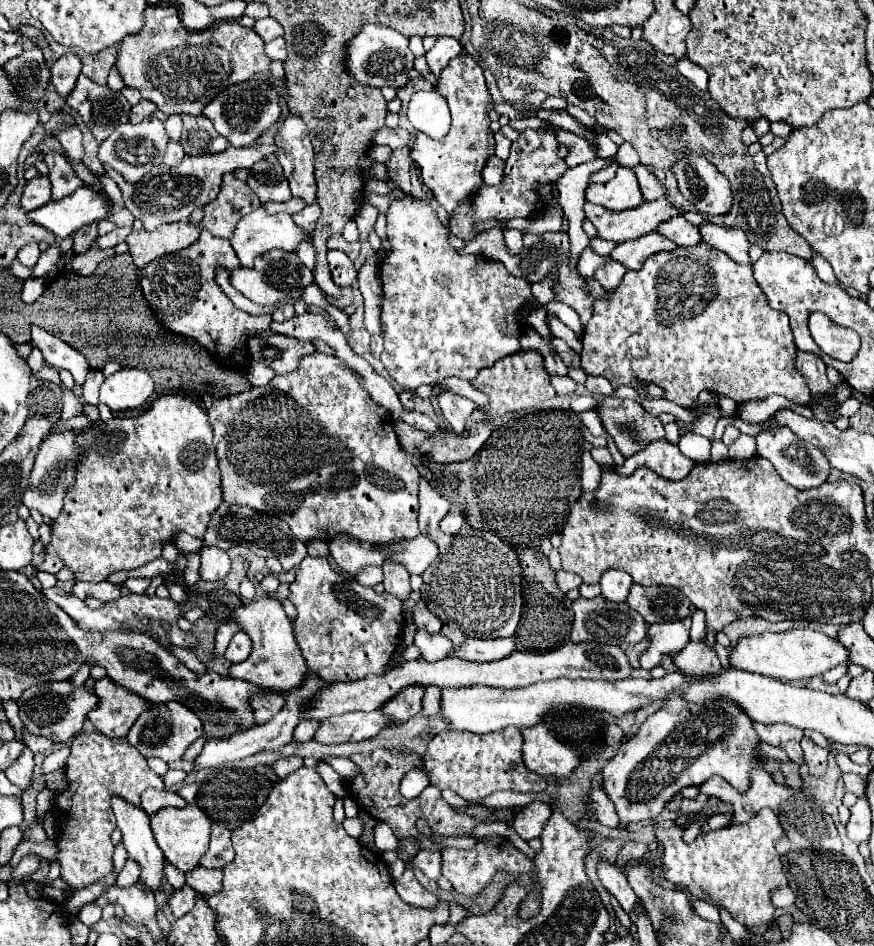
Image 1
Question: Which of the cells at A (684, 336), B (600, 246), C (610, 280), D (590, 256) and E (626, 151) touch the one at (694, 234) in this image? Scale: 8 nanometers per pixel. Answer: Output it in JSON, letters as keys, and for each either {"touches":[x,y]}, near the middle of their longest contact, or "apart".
{"A":{"touches":[690,247]},"B":"apart","C":"apart","D":"apart","E":"apart"}

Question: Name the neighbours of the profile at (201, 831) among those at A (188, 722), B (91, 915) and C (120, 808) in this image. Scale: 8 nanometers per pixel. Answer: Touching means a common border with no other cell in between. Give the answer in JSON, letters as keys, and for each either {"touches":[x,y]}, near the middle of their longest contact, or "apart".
{"A":"apart","B":"apart","C":{"touches":[154,838]}}

